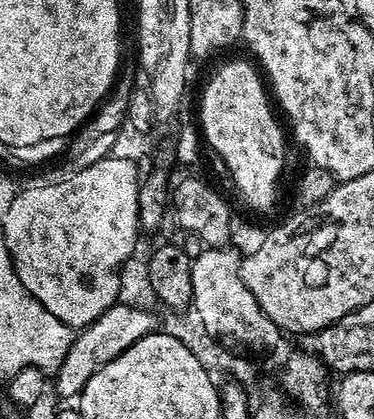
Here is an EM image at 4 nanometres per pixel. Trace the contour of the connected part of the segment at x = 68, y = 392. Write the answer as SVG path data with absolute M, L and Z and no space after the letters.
M116 304L111 306L99 319L95 319L90 325L85 326L74 336L71 347L63 359L63 363L55 371L57 377L57 387L55 393L58 398L76 398L83 391L87 379L95 375L95 371L102 369L107 363L111 363L127 347L139 343L148 333L154 332L158 328L157 317L153 313L148 313L148 308L139 306L125 306Z

